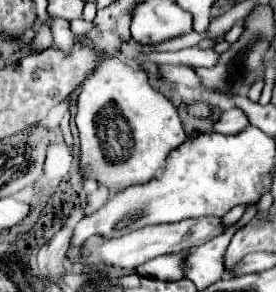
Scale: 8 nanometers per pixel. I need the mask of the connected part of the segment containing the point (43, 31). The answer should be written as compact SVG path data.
M42 23L38 27L38 35L36 35L36 41L32 43L32 53L40 53L44 51L46 47L50 47L53 43L52 31L47 23Z

